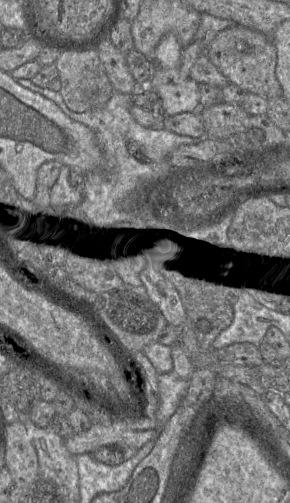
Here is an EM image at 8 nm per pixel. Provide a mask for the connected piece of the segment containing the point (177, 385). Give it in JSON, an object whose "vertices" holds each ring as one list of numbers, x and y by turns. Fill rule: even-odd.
{"vertices":[[173,370,159,374,159,406,154,415,157,423,165,425,187,394,189,380,180,378]]}

